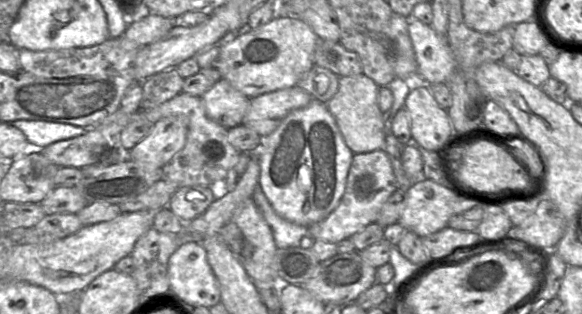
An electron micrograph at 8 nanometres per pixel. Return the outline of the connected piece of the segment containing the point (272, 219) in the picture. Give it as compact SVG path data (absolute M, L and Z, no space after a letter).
M259 184L255 187L252 199L270 226L278 249L308 247L313 241L309 227L292 223L274 211Z

